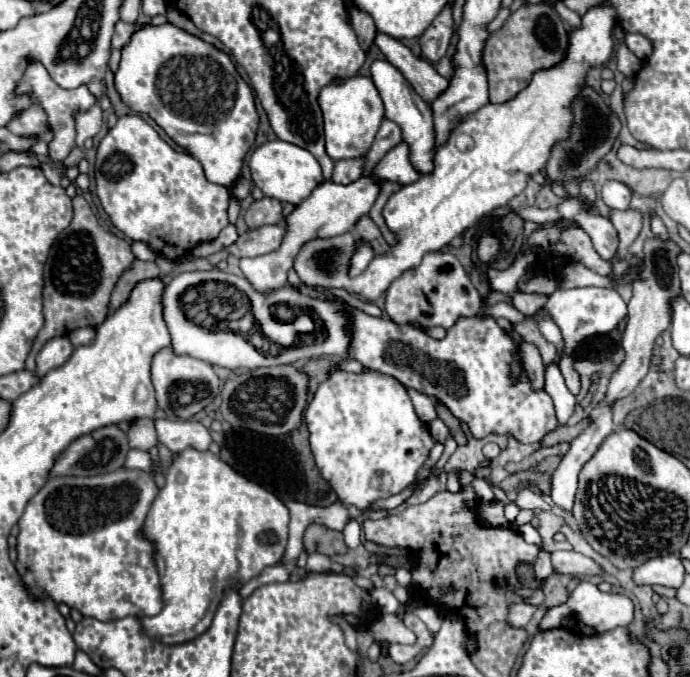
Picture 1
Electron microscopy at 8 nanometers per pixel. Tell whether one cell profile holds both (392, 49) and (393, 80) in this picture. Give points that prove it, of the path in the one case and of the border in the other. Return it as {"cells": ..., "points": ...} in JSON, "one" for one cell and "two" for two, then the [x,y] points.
{"cells":"two","points":[[386,59],[402,72],[404,78],[416,90],[416,93],[431,105]]}

